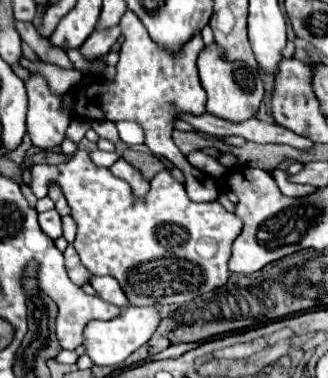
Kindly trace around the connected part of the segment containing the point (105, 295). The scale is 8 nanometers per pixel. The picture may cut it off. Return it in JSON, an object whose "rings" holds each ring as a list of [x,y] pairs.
{"rings":[[[95,276],[91,280],[91,286],[97,290],[97,294],[103,300],[107,300],[107,302],[119,306],[119,308],[125,308],[129,304],[129,300],[125,298],[125,292],[121,290],[119,282],[115,278],[111,278],[111,276]]]}

